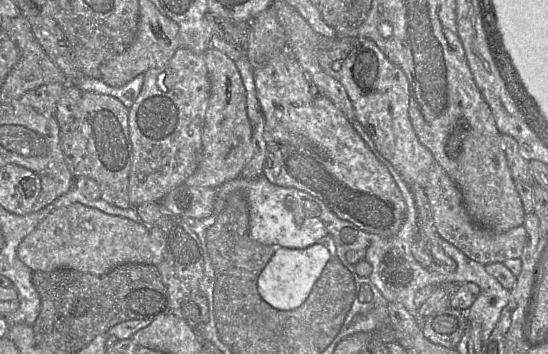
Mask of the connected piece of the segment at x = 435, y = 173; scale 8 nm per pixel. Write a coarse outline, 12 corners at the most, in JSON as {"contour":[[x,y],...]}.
{"contour":[[436,162],[424,192],[438,235],[482,265],[521,257],[524,225],[474,224]]}

